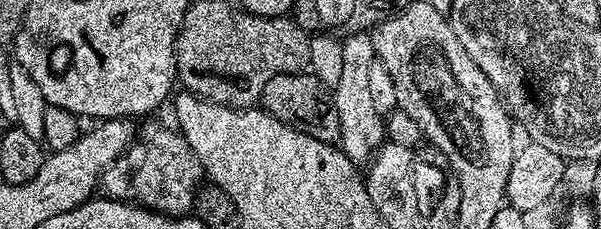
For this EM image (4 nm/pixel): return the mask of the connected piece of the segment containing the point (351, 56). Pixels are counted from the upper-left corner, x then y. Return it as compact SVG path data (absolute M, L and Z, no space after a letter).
M368 34L344 36L341 48L343 73L339 76L337 86L331 95L339 117L339 150L342 155L347 156L350 163L365 165L376 156L387 139L387 123L383 118L383 112L375 109L370 96L369 76L375 62L373 41Z

